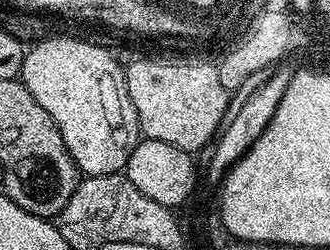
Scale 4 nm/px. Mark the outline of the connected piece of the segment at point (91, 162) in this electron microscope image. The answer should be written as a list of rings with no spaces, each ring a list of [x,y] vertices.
[[[48,36],[42,42],[34,43],[24,53],[21,81],[25,88],[53,116],[53,124],[69,148],[75,166],[80,175],[96,178],[106,174],[118,174],[126,167],[133,148],[141,141],[137,112],[133,100],[129,100],[127,76],[124,67],[119,66],[116,55],[95,42],[86,42],[83,38],[54,38]]]

